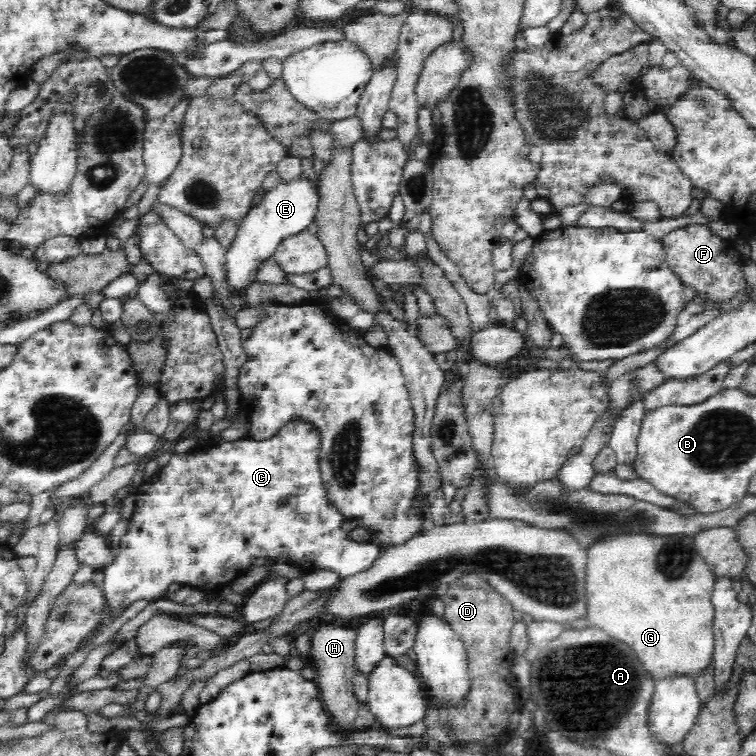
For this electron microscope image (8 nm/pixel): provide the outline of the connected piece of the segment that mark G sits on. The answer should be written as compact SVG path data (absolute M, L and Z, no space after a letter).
M630 534L630 536L614 536L614 538L606 538L600 540L596 544L590 546L588 553L588 562L586 562L586 616L585 624L597 627L608 637L618 640L626 644L636 655L636 659L640 661L646 673L652 677L653 682L662 682L665 679L688 678L696 683L713 665L713 655L715 651L715 637L713 632L714 607L712 606L712 592L717 577L703 557L699 555L693 536L682 536L674 534L674 536L644 536L643 534Z

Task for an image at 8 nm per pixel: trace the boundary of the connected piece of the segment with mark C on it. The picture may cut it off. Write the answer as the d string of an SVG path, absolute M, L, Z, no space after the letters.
M288 422L280 428L279 432L272 438L266 441L256 441L253 439L245 439L235 442L210 443L207 446L199 447L192 450L188 454L173 453L169 462L159 468L159 470L144 480L135 490L135 509L133 515L129 519L130 526L126 536L122 536L119 541L119 548L116 552L116 560L108 566L104 572L104 597L108 599L110 607L119 607L120 605L130 605L135 600L145 599L149 602L165 598L166 590L171 583L177 582L180 585L193 586L203 592L216 592L230 583L243 571L250 567L251 562L257 558L270 558L272 560L286 557L290 559L292 566L304 569L310 572L314 569L331 570L338 574L339 578L368 570L372 563L378 558L381 550L378 545L366 542L357 543L356 541L348 540L348 531L342 529L344 524L343 516L325 499L325 492L321 485L320 469L317 460L317 452L320 445L320 433L313 428L311 424L305 422Z

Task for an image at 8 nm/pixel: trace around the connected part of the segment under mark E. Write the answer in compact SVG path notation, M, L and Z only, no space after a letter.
M306 176L280 182L276 188L268 190L260 204L252 207L248 217L242 220L237 228L236 240L230 250L226 250L226 271L231 290L242 293L248 285L252 285L257 266L264 259L273 256L276 247L291 235L307 230L319 212L319 184L310 182Z

